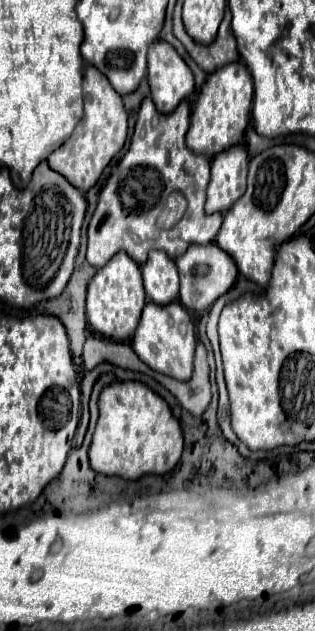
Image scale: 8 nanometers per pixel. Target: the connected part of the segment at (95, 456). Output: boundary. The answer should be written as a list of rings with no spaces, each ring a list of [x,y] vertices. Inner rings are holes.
[[[112,382],[98,400],[100,418],[90,444],[90,466],[108,476],[136,480],[144,474],[164,474],[182,456],[182,430],[168,404],[142,382]]]

